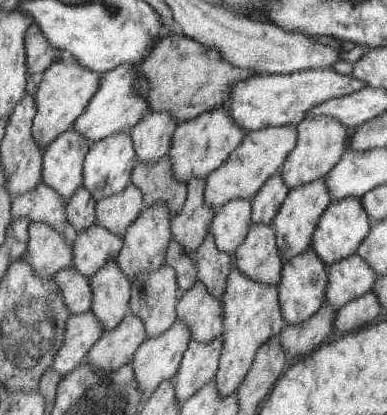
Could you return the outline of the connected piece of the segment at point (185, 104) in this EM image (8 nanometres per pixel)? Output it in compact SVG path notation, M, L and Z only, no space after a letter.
M173 33L163 34L161 40L156 42L152 48L151 54L145 58L142 65L136 65L135 70L139 77L136 81L136 89L148 99L150 112L170 112L178 123L198 118L200 114L204 114L215 107L225 106L229 101L231 87L236 82L256 76L254 71L236 67L235 64L225 60L216 48L198 43L186 35Z

